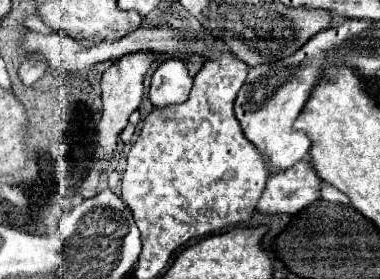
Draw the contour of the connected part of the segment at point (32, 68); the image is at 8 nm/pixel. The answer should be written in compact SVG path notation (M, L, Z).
M27 58L23 64L21 64L21 68L19 68L19 78L21 78L21 82L25 84L25 86L31 86L31 84L35 84L41 76L43 76L43 72L47 70L47 66L45 66L45 62L41 62L41 60L37 60L37 58Z

